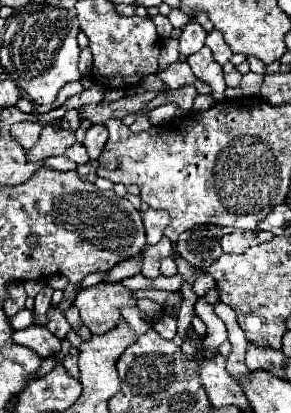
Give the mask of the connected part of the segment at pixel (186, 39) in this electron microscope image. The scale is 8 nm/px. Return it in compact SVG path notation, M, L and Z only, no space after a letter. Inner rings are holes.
M196 20L190 22L188 26L182 28L182 34L180 34L180 54L182 56L196 54L204 46L204 38L206 38L204 28Z

